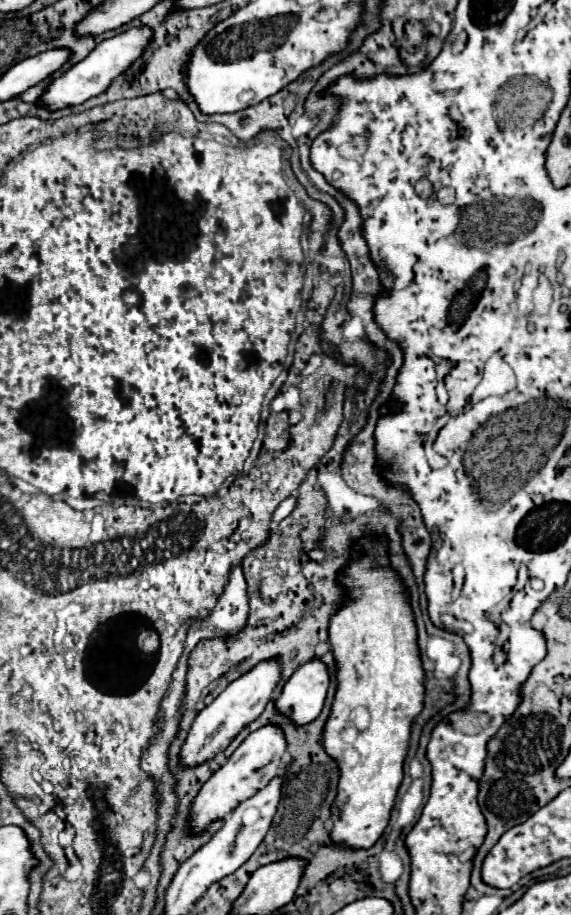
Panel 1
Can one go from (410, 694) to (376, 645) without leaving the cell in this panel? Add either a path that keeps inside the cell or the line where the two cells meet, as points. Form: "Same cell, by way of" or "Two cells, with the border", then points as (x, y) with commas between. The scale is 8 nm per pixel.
Same cell, by way of (393, 691)

